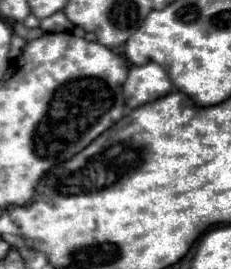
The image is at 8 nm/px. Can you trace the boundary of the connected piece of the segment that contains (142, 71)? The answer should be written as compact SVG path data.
M148 62L144 66L130 66L128 80L124 82L124 98L130 110L154 102L172 92L172 82L162 66Z

